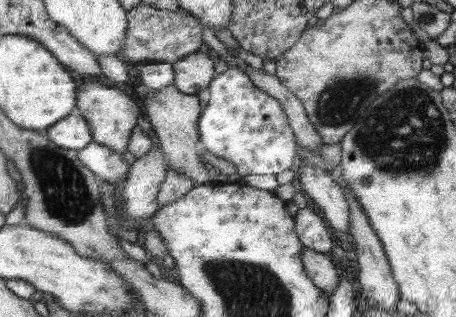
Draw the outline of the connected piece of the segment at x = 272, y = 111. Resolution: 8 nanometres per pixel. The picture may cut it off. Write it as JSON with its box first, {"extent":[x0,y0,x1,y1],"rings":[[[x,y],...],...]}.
{"extent":[198,66,298,176],"rings":[[[235,66],[215,74],[209,91],[210,99],[198,121],[199,135],[208,153],[234,163],[242,176],[278,175],[294,169],[298,149],[295,132],[290,129],[291,122],[275,96],[260,91],[258,85],[252,85],[249,75]]]}

